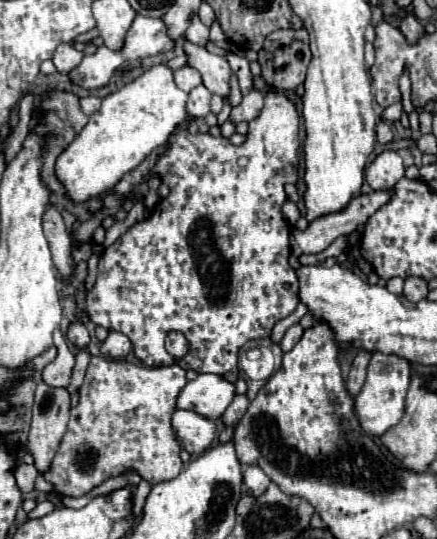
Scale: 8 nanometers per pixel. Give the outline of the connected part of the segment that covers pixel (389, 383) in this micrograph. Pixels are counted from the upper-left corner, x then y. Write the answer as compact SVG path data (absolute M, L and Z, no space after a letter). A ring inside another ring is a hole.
M372 353L368 375L364 381L362 391L356 395L354 411L358 415L360 427L368 435L382 435L390 427L398 425L402 415L404 415L404 401L406 401L406 391L410 385L410 363L398 355L384 355L384 353Z

